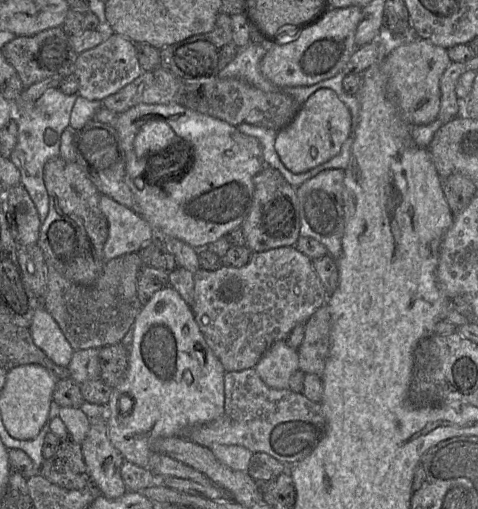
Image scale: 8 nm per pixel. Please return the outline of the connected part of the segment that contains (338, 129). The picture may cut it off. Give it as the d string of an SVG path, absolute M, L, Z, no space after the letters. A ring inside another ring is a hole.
M322 88L314 92L300 106L288 125L277 131L274 147L289 171L295 174L303 173L336 156L352 131L353 119L348 107L334 90Z

